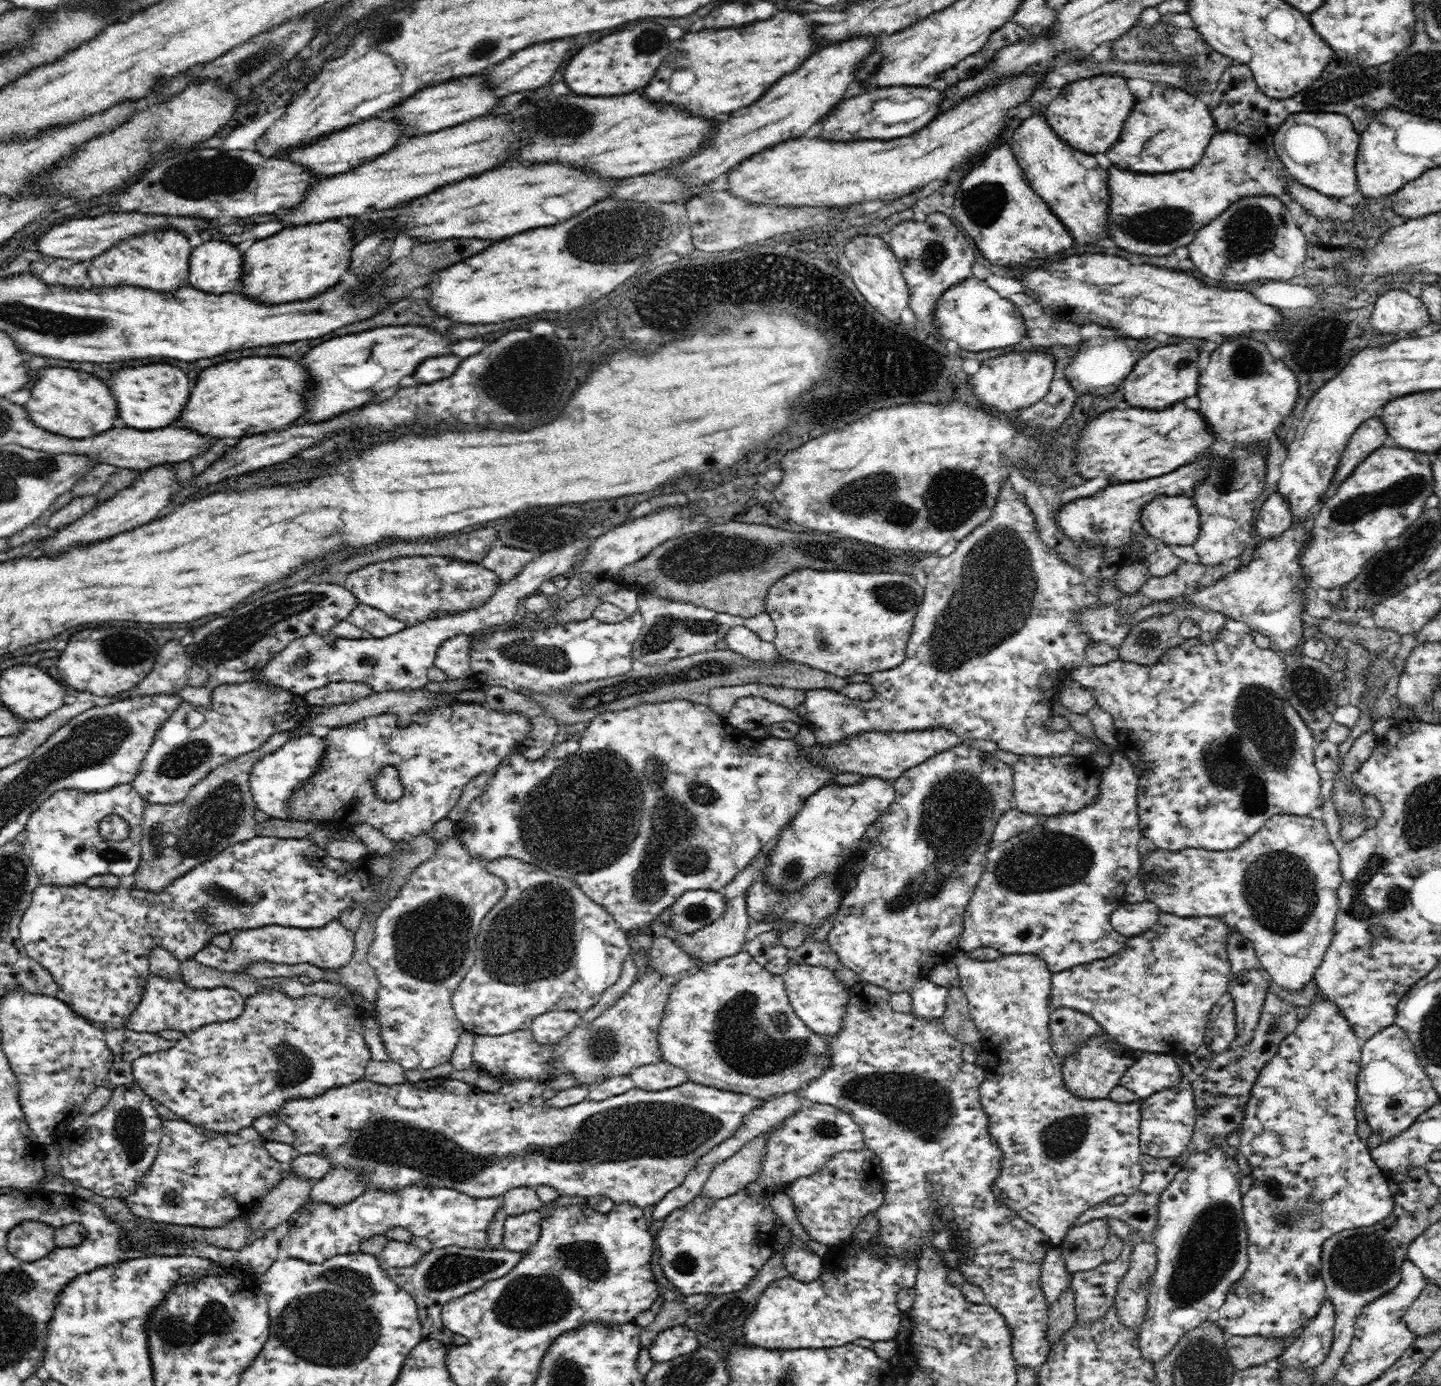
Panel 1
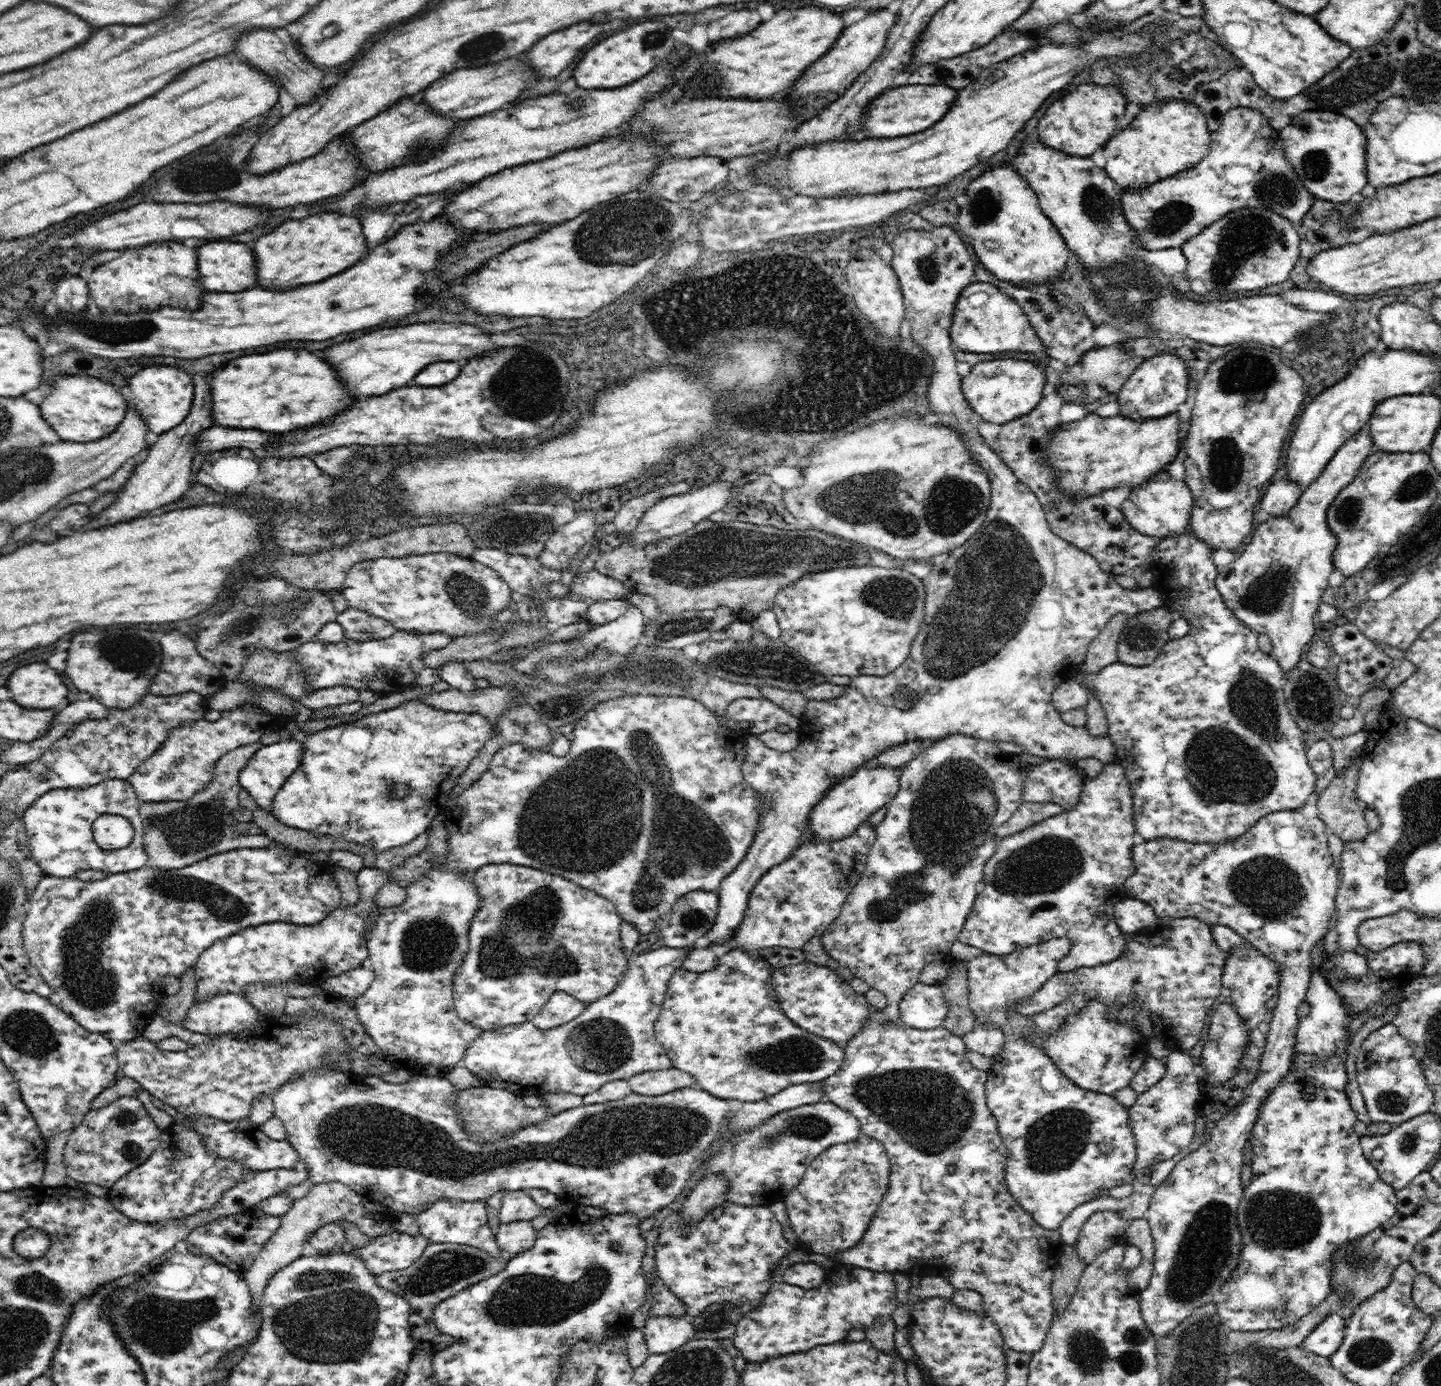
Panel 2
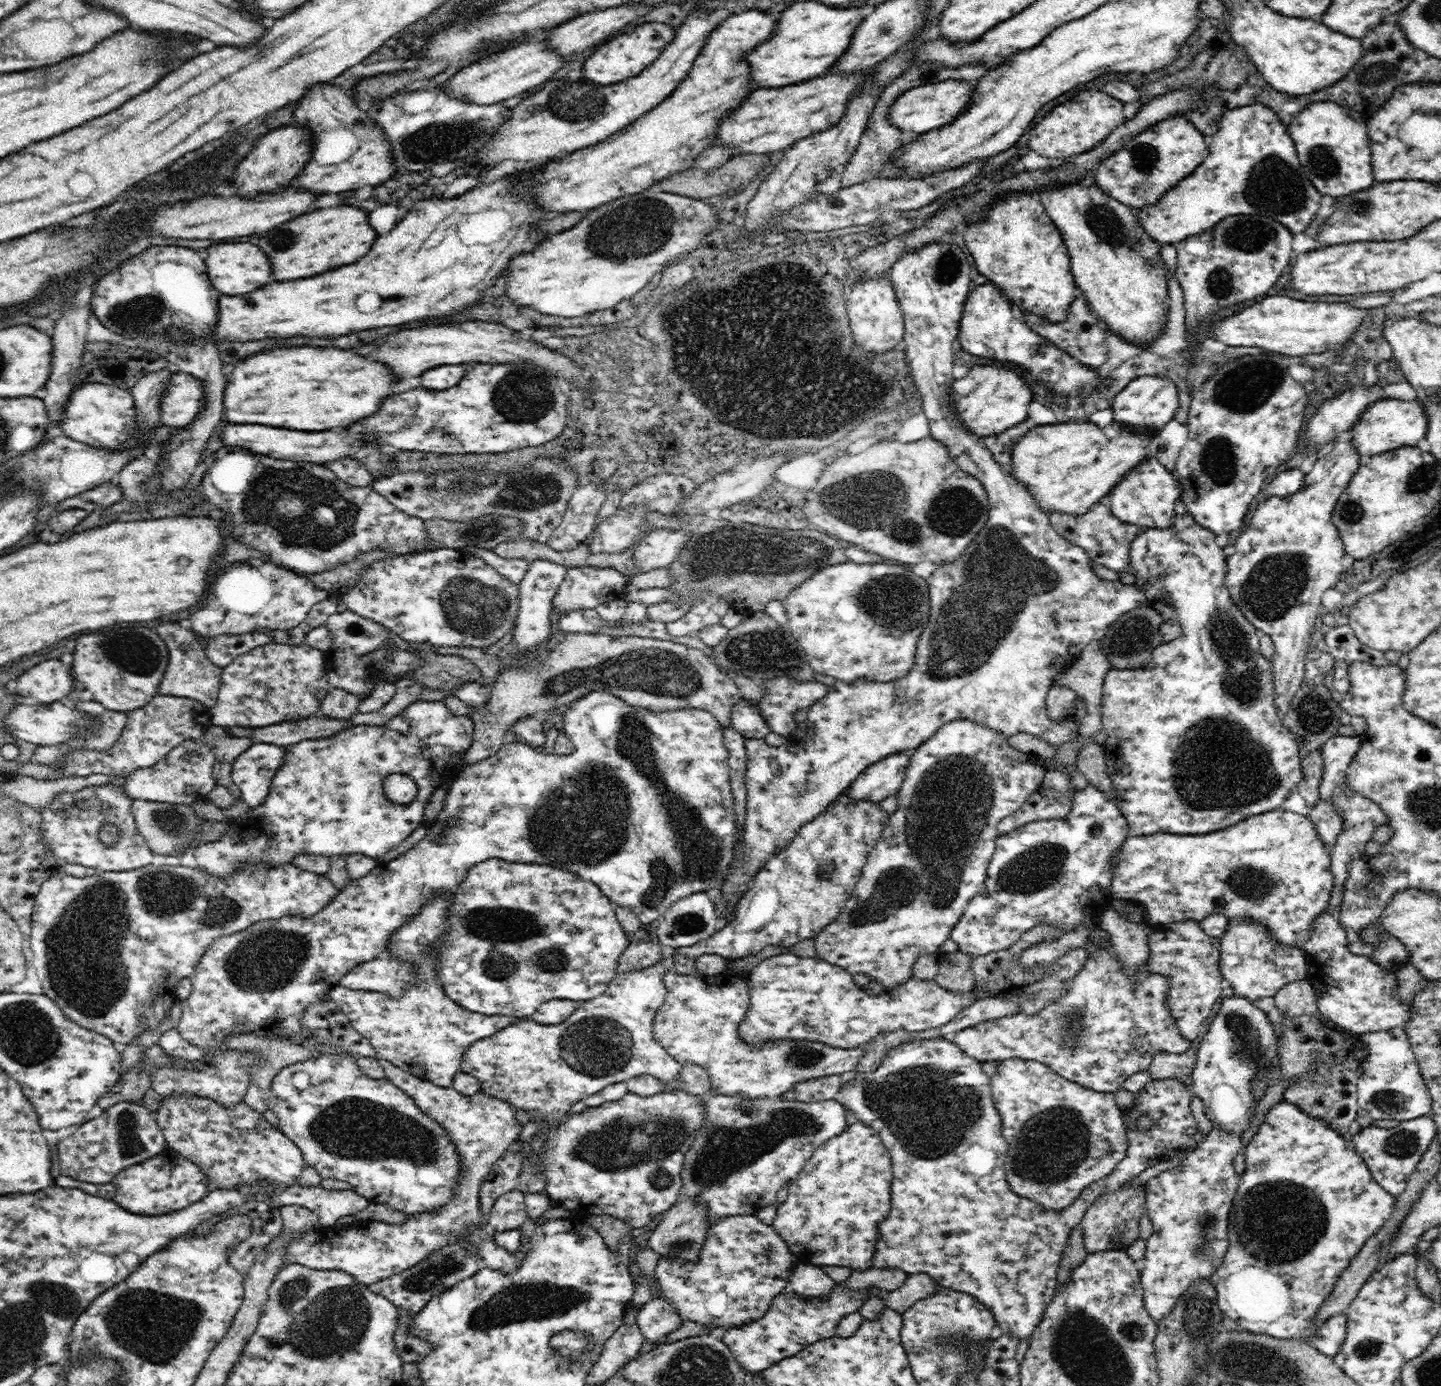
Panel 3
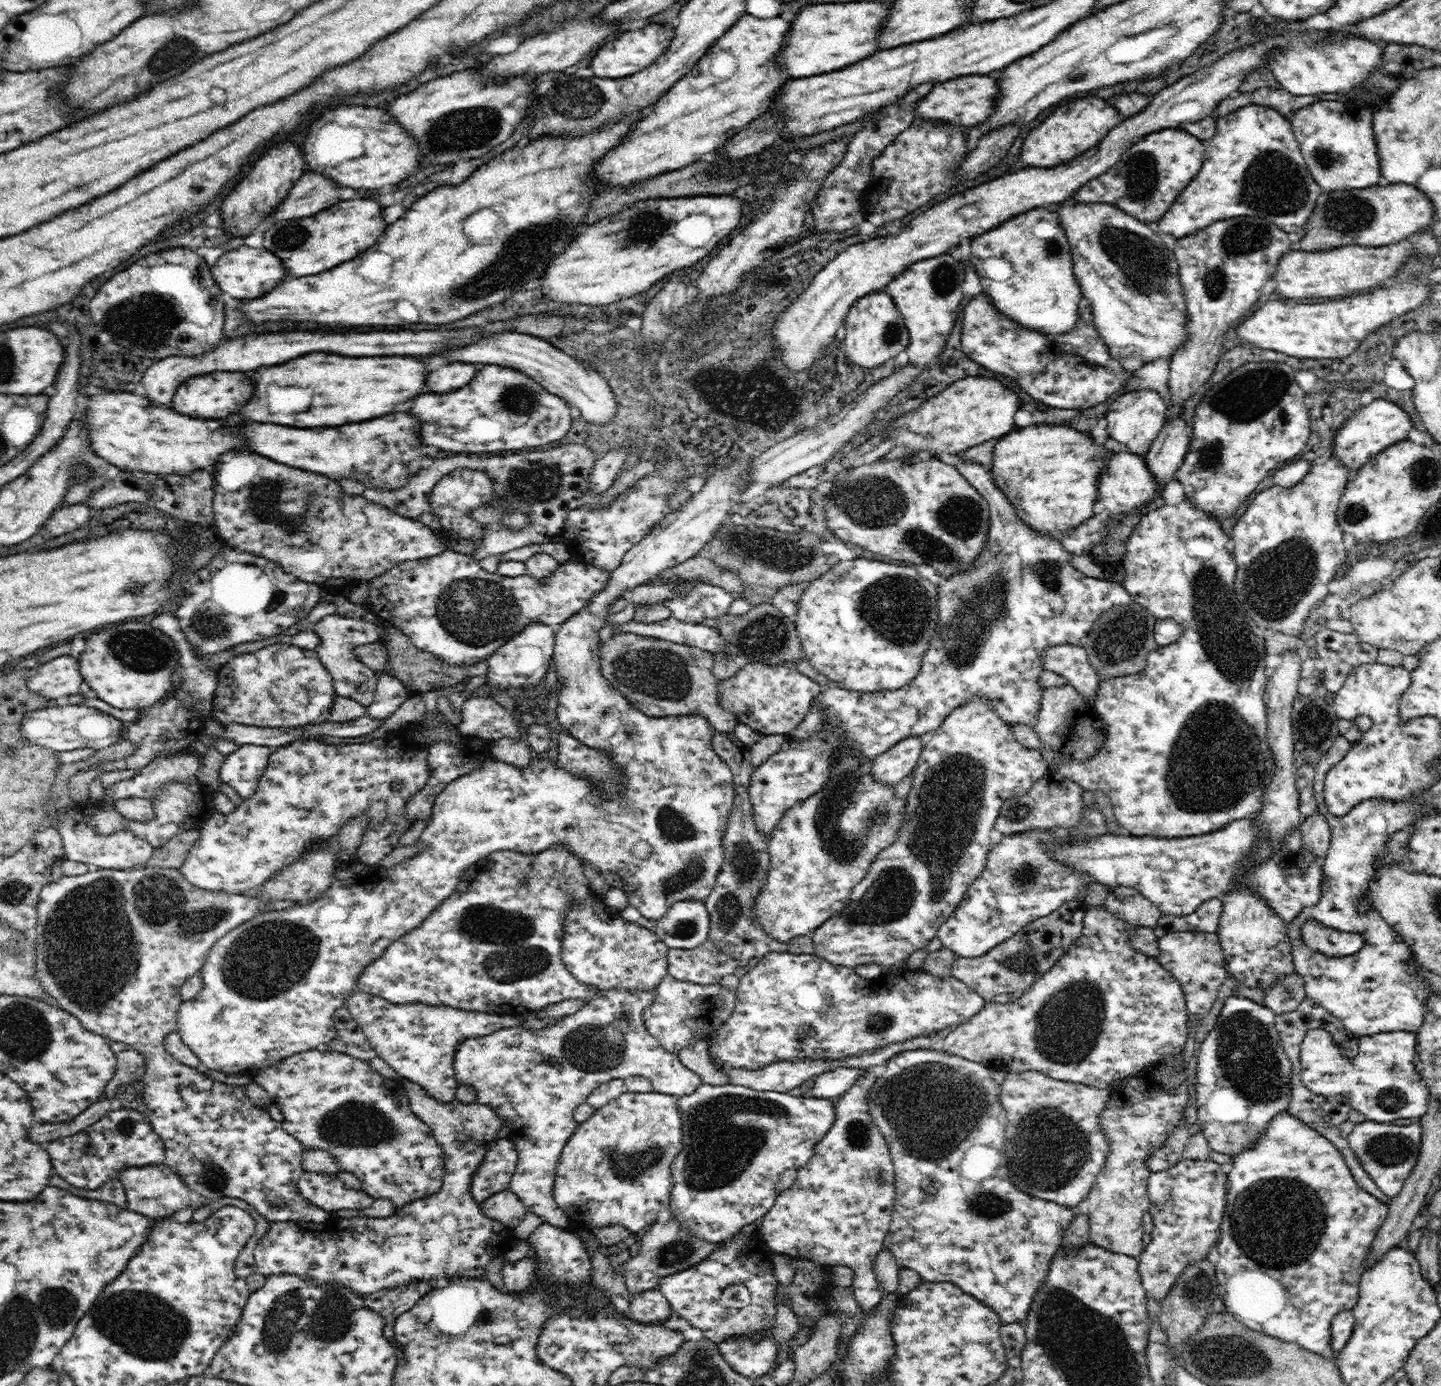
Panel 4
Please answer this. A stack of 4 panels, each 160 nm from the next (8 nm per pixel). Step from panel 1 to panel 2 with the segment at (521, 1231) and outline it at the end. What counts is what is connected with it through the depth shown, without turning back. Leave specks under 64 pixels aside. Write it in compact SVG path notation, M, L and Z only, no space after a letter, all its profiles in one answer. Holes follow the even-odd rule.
M515 1220L501 1224L495 1237L500 1249L507 1250L516 1257L534 1246L536 1232L529 1220Z

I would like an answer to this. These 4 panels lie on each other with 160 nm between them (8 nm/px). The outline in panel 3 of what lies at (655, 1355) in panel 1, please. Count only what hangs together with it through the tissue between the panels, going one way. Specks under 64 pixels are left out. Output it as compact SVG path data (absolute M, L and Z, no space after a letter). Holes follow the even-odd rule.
M652 1298L636 1310L637 1323L644 1338L656 1347L667 1334L674 1332L683 1323L676 1307L666 1298Z

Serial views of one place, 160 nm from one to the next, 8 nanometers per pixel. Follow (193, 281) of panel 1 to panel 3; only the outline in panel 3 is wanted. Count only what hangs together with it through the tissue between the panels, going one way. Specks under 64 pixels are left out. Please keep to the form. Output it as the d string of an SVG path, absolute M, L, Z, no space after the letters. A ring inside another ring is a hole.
M236 242L236 244L214 244L208 248L208 276L214 284L216 290L222 294L244 294L244 292L254 292L256 288L262 288L264 284L270 282L270 260L268 256L254 244L250 242Z

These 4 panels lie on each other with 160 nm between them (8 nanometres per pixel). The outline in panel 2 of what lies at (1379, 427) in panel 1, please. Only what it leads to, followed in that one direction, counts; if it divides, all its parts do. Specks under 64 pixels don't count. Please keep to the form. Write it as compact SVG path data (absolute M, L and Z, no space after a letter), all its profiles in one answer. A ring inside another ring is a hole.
M1366 423L1354 436L1351 436L1338 450L1336 450L1336 454L1332 456L1332 460L1328 460L1328 464L1326 468L1322 472L1320 472L1320 476L1316 478L1316 480L1312 480L1312 484L1308 484L1306 488L1303 489L1302 494L1300 495L1299 502L1289 511L1289 514L1286 514L1282 517L1274 517L1270 515L1269 518L1266 518L1262 524L1258 525L1258 528L1254 530L1252 536L1249 537L1250 544L1246 544L1244 546L1244 551L1232 561L1225 568L1222 568L1220 572L1217 574L1217 578L1215 580L1215 586L1219 590L1221 597L1224 599L1224 602L1227 604L1227 607L1246 625L1248 625L1254 632L1264 633L1268 635L1271 640L1272 649L1269 653L1278 663L1280 663L1280 667L1282 667L1282 674L1289 673L1301 660L1304 652L1306 652L1307 646L1311 643L1310 640L1313 640L1315 627L1314 627L1314 619L1317 618L1317 610L1319 609L1322 595L1324 591L1326 591L1326 587L1328 587L1328 579L1330 575L1336 570L1333 563L1333 550L1336 548L1337 539L1334 536L1334 533L1330 531L1328 526L1328 508L1330 508L1330 504L1336 499L1338 493L1345 487L1348 486L1355 478L1358 476L1358 472L1363 462L1371 455L1373 452L1373 444L1372 437L1370 437L1369 423Z

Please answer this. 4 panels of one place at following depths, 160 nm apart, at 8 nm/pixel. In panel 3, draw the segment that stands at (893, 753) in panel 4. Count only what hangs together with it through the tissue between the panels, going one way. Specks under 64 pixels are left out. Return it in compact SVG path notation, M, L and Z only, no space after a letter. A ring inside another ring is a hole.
M898 752L866 767L846 790L849 800L856 802L856 800L869 799L879 804L890 796L898 795L909 758L908 752Z

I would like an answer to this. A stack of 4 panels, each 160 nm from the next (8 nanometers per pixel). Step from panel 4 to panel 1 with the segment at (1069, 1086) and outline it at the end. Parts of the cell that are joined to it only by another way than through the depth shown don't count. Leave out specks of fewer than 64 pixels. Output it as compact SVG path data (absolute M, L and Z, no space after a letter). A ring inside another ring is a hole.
M958 950L953 958L957 964L960 977L960 989L964 991L969 1004L970 1017L974 1025L980 1031L982 1037L982 1051L989 1057L987 1064L983 1067L986 1071L985 1079L979 1086L980 1100L984 1113L989 1119L990 1138L994 1144L1002 1151L1002 1162L1000 1174L993 1182L992 1192L1000 1199L1002 1204L1015 1210L1026 1222L1035 1226L1045 1235L1050 1237L1051 1242L1058 1246L1067 1235L1074 1222L1092 1206L1105 1202L1108 1198L1117 1194L1126 1196L1136 1192L1142 1182L1143 1174L1140 1162L1142 1154L1140 1138L1141 1110L1140 1101L1116 1102L1108 1098L1092 1098L1086 1100L1079 1096L1074 1096L1065 1085L1063 1077L1062 1060L1052 1051L1050 1039L1050 1014L1049 998L1051 997L1051 976L1053 972L1039 956L1032 954L1002 954L1001 957L992 961L981 961L970 958L962 950Z

